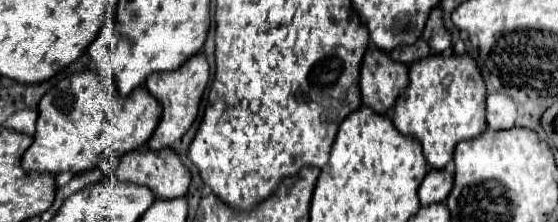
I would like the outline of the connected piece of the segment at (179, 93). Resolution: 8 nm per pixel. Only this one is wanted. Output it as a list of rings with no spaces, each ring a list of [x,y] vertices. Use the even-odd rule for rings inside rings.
[[[203,52],[191,56],[181,68],[177,68],[177,72],[155,72],[153,76],[149,76],[145,86],[163,104],[163,114],[161,114],[161,120],[159,120],[153,136],[147,142],[147,148],[161,150],[161,148],[173,146],[191,128],[193,120],[197,118],[199,102],[207,88],[207,82],[209,82],[209,64],[207,64],[207,58]]]

